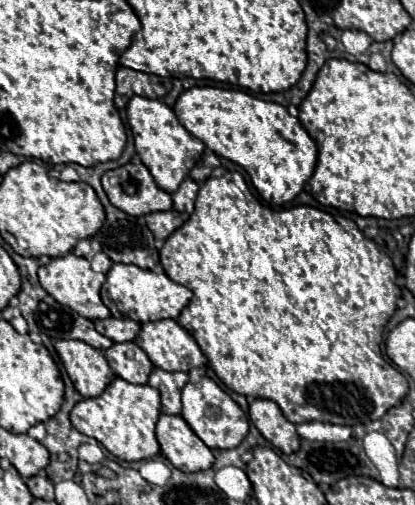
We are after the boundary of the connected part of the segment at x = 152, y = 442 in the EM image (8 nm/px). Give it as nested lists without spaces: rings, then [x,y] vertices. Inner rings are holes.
[[[115,378],[101,396],[85,398],[71,410],[71,424],[85,436],[101,442],[113,456],[125,462],[149,460],[161,452],[155,426],[161,416],[161,396],[149,384],[137,386]]]

